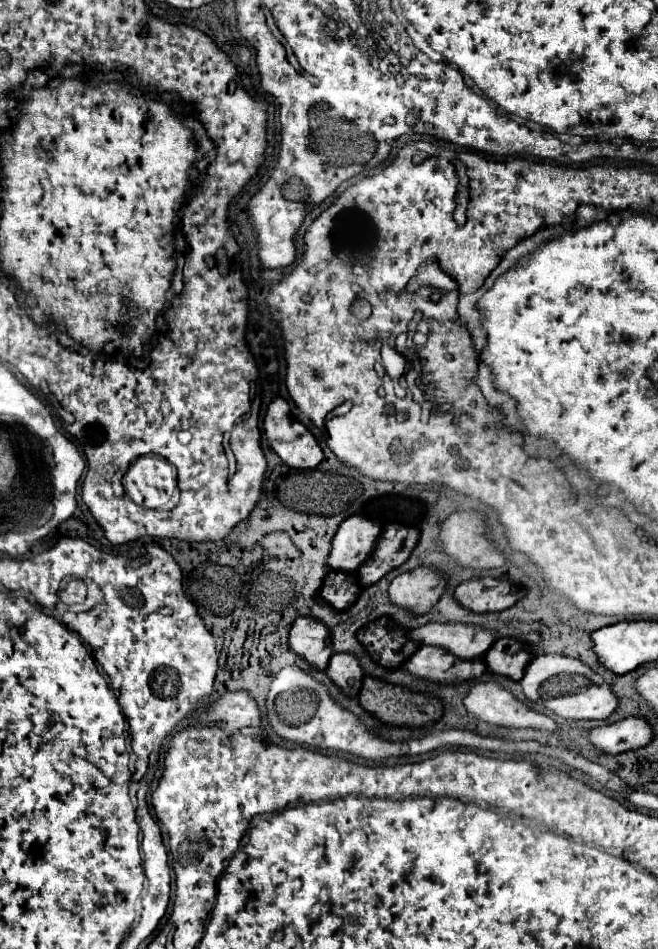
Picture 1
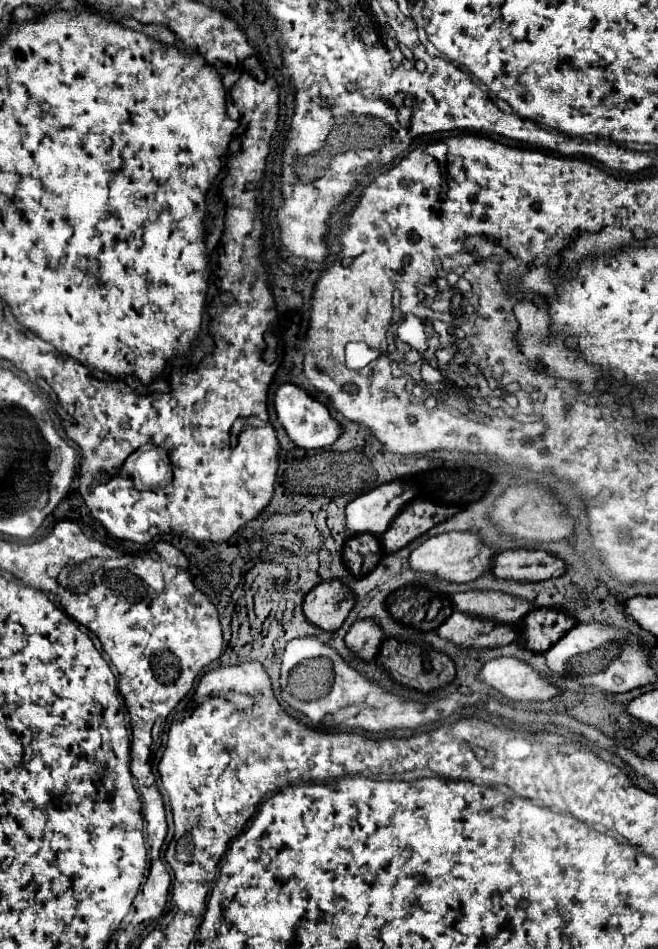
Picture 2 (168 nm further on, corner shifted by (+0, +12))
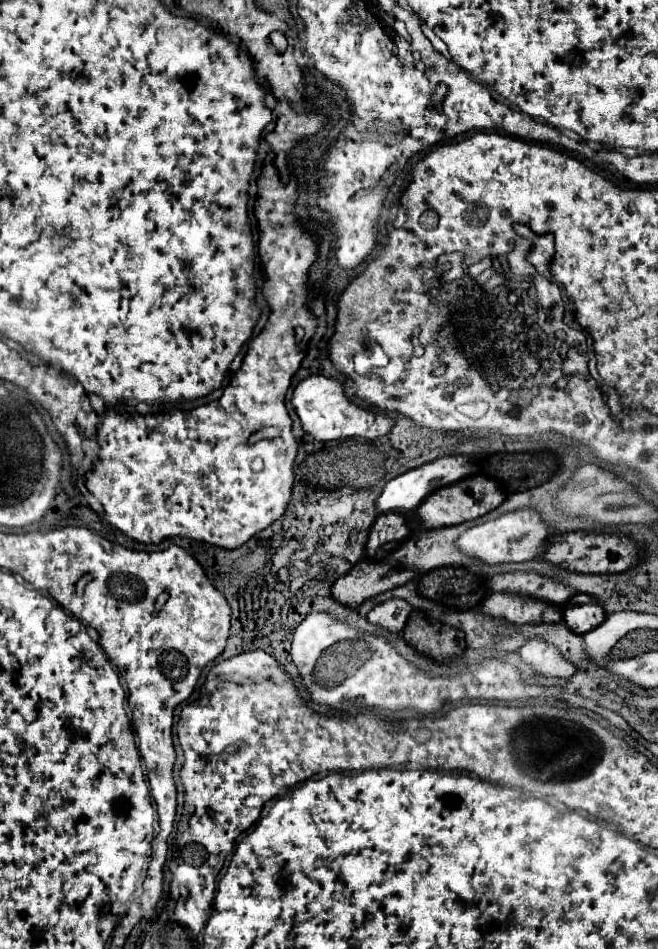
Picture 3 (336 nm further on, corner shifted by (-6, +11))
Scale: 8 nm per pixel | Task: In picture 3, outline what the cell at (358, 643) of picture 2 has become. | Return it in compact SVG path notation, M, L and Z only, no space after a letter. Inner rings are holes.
M388 600L378 604L370 614L368 614L368 622L374 626L380 626L388 632L400 632L404 628L404 622L410 614L410 606L404 600Z

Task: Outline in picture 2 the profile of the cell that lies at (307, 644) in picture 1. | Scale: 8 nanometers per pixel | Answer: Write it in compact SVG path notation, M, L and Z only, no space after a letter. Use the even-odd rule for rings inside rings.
M324 581L304 599L304 615L324 631L336 631L356 603L356 595L342 581Z

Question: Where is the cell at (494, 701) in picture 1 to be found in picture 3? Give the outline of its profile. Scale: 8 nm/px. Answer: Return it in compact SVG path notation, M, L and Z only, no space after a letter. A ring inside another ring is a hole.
M528 640L522 648L520 648L520 658L524 664L528 664L534 674L538 676L546 676L546 678L572 678L572 674L576 672L576 668L572 664L568 664L562 654L540 640Z

